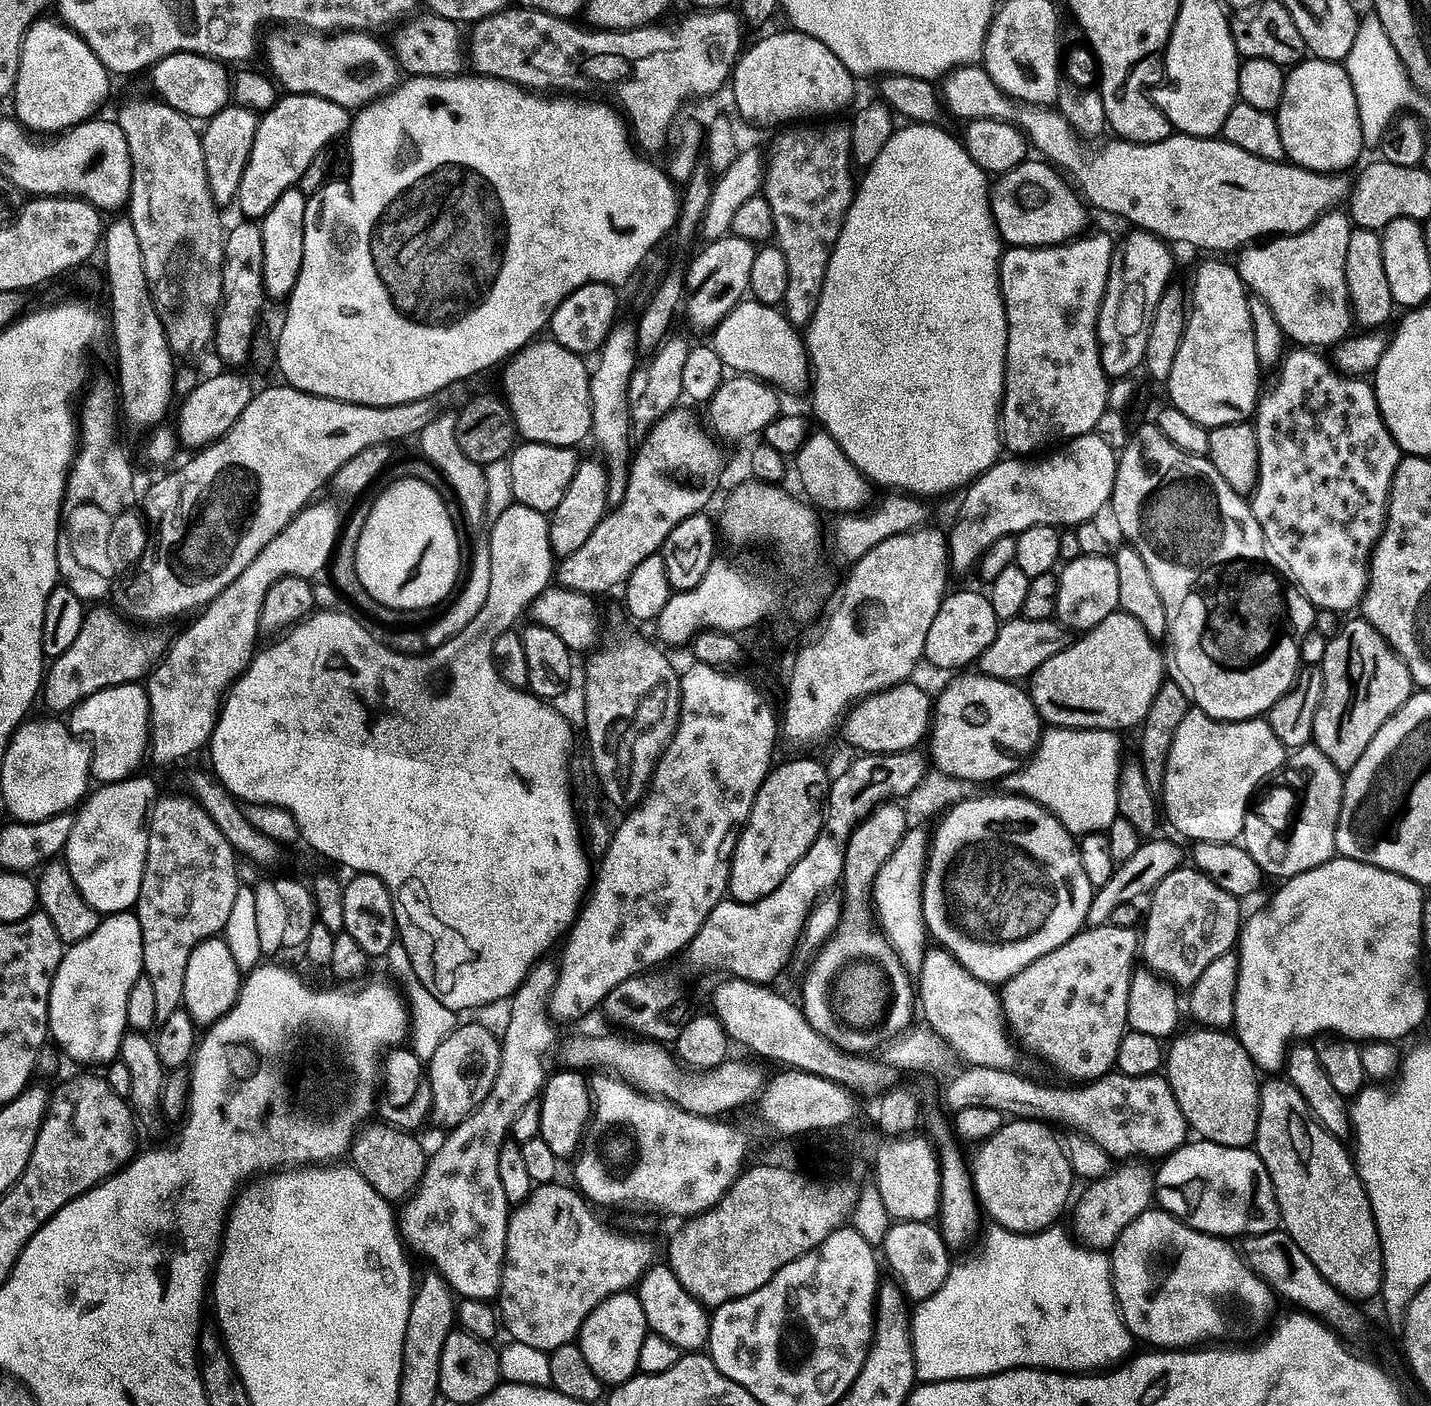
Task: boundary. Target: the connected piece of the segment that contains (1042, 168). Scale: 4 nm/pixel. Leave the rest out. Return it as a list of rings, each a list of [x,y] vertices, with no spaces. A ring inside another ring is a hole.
[[[1029,159],[1027,162],[1019,164],[1012,172],[999,177],[990,192],[992,217],[996,220],[996,229],[1000,231],[1001,241],[1013,248],[1060,246],[1071,241],[1077,234],[1083,233],[1085,231],[1083,228],[1088,224],[1089,209],[1085,207],[1081,197],[1071,187],[1068,189],[1064,185],[1065,177],[1051,163],[1035,159]]]

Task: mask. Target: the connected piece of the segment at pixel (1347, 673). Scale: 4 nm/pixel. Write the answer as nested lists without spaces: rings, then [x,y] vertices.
[[[1357,618],[1353,624],[1346,625],[1344,640],[1344,656],[1334,657],[1335,655],[1333,655],[1331,658],[1325,659],[1322,667],[1324,669],[1324,696],[1332,696],[1332,691],[1340,692],[1340,696],[1352,696],[1352,700],[1324,700],[1328,703],[1328,712],[1348,712],[1348,716],[1328,716],[1328,712],[1323,712],[1319,708],[1316,711],[1316,717],[1324,720],[1324,724],[1314,724],[1312,739],[1314,746],[1318,750],[1322,750],[1322,754],[1330,760],[1332,765],[1340,773],[1347,774],[1354,770],[1354,766],[1358,766],[1358,762],[1362,758],[1362,754],[1366,754],[1370,742],[1374,742],[1378,730],[1382,730],[1382,726],[1386,726],[1390,717],[1414,695],[1414,685],[1407,664],[1400,661],[1396,651],[1384,641],[1382,634],[1378,634],[1378,630],[1369,626],[1367,620]]]

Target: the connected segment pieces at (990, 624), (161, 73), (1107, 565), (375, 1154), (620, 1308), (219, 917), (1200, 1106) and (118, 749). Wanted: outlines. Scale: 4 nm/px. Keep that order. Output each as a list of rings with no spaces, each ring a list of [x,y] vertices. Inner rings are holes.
[[[956,592],[945,595],[942,606],[938,610],[938,618],[934,618],[930,626],[930,634],[926,634],[926,650],[924,660],[932,663],[940,672],[959,673],[961,670],[975,665],[994,646],[994,638],[998,638],[998,630],[1002,621],[994,614],[994,606],[987,595],[980,592]]]
[[[179,52],[160,61],[151,69],[150,75],[153,86],[160,91],[159,99],[193,121],[207,122],[217,116],[222,109],[229,107],[229,69],[221,61],[212,60],[209,56]]]
[[[1082,555],[1074,562],[1064,564],[1058,579],[1060,589],[1058,590],[1055,619],[1069,633],[1087,634],[1102,622],[1106,622],[1106,618],[1110,618],[1120,608],[1118,566],[1111,555]]]
[[[372,1128],[357,1144],[354,1144],[354,1152],[356,1148],[356,1160],[360,1163],[358,1167],[359,1175],[363,1176],[373,1192],[383,1200],[389,1202],[404,1202],[409,1199],[419,1188],[421,1180],[424,1177],[424,1172],[428,1168],[429,1157],[425,1155],[423,1148],[420,1145],[419,1139],[407,1136],[404,1132],[395,1132],[392,1128]]]
[[[620,1292],[609,1300],[604,1300],[588,1316],[584,1329],[578,1332],[578,1347],[590,1370],[606,1386],[619,1386],[627,1383],[640,1372],[640,1355],[642,1344],[648,1337],[650,1329],[646,1310],[639,1295]]]
[[[162,796],[155,801],[149,817],[147,868],[136,915],[143,928],[144,971],[154,986],[156,1010],[161,1017],[182,1008],[186,970],[194,950],[208,940],[217,939],[226,929],[237,892],[242,887],[236,860],[236,849],[193,797]]]
[[[1188,1032],[1185,1036],[1177,1035],[1171,1044],[1166,1052],[1166,1077],[1189,1129],[1193,1133],[1196,1131],[1197,1137],[1219,1142],[1224,1147],[1249,1148],[1255,1145],[1256,1131],[1260,1125],[1261,1085],[1258,1080],[1256,1084],[1255,1065],[1239,1041],[1224,1032]]]
[[[143,683],[106,688],[79,705],[74,716],[74,728],[81,737],[92,741],[100,736],[100,741],[94,744],[94,776],[97,781],[100,779],[100,782],[119,782],[139,773],[136,771],[139,770],[140,763],[146,760],[146,753],[150,748],[152,723],[148,689]]]

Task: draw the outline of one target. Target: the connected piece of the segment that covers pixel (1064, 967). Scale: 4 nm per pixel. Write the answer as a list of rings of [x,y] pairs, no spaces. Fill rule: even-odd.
[[[1105,926],[1100,928],[1091,928],[1089,927],[1087,930],[1084,930],[1080,933],[1080,935],[1076,936],[1073,940],[1069,941],[1068,944],[1061,946],[1058,950],[1054,950],[1049,954],[1046,958],[1042,958],[1038,962],[1034,962],[1031,966],[1029,966],[1026,970],[1022,970],[1022,974],[1018,974],[1014,979],[1008,981],[1007,984],[1003,985],[1002,988],[1002,999],[1004,1004],[1004,1012],[1005,1018],[1007,1020],[1007,1026],[1014,1033],[1015,1039],[1020,1039],[1022,1043],[1025,1044],[1026,1047],[1029,1048],[1032,1052],[1037,1052],[1038,1055],[1041,1056],[1044,1060],[1049,1060],[1050,1063],[1053,1064],[1054,1067],[1057,1068],[1058,1071],[1061,1072],[1064,1076],[1069,1076],[1072,1080],[1084,1080],[1083,1082],[1093,1082],[1095,1080],[1100,1080],[1103,1075],[1111,1073],[1113,1069],[1116,1068],[1116,1059],[1118,1058],[1118,1054],[1120,1053],[1120,1044],[1123,1042],[1126,1035],[1126,1025],[1128,1024],[1128,996],[1131,994],[1131,982],[1133,978],[1133,971],[1137,967],[1136,958],[1138,962],[1138,957],[1142,952],[1142,936],[1139,931],[1136,932],[1132,928],[1114,928],[1115,926]]]

